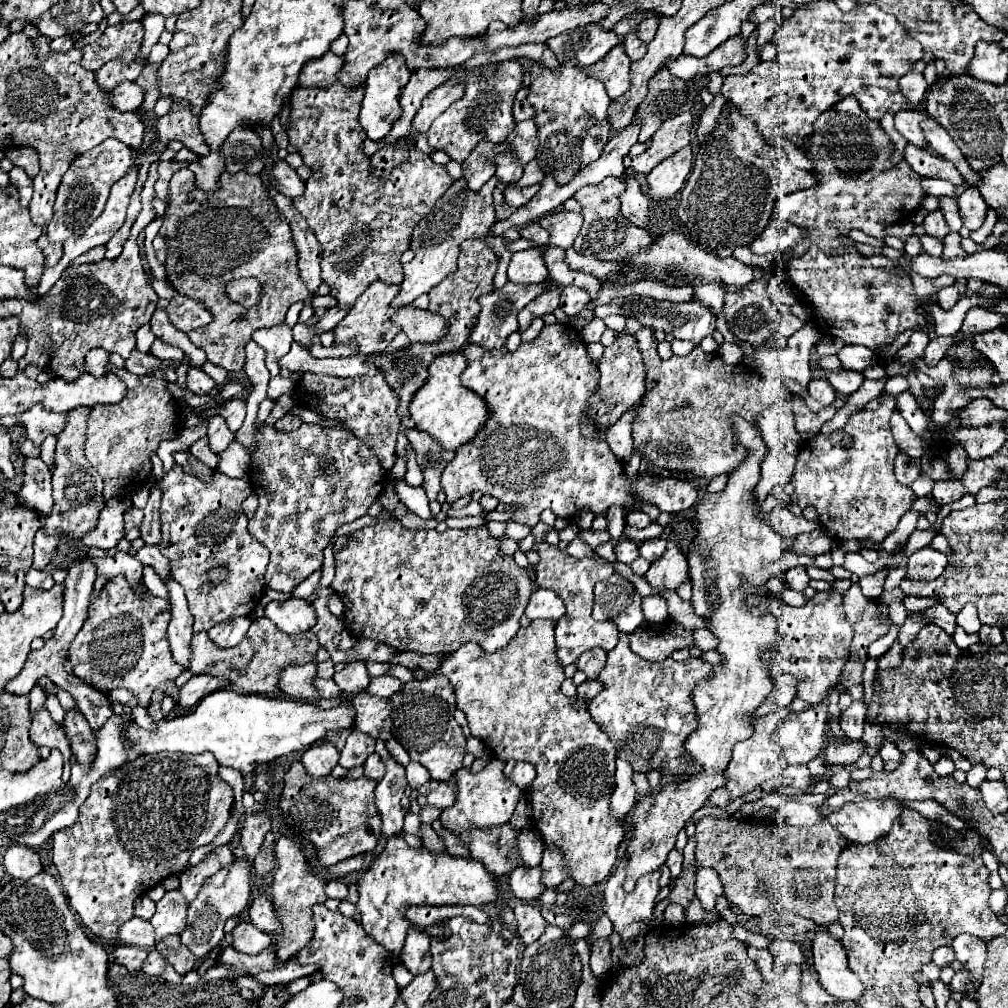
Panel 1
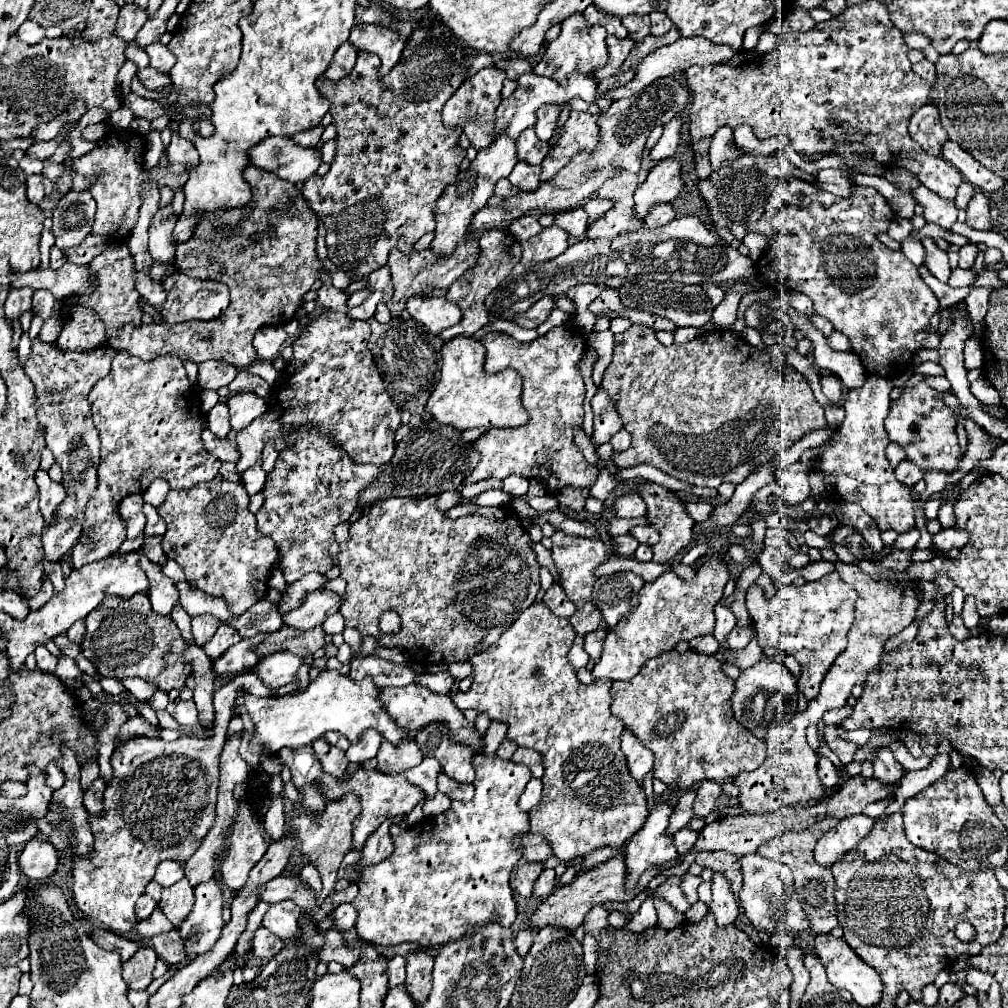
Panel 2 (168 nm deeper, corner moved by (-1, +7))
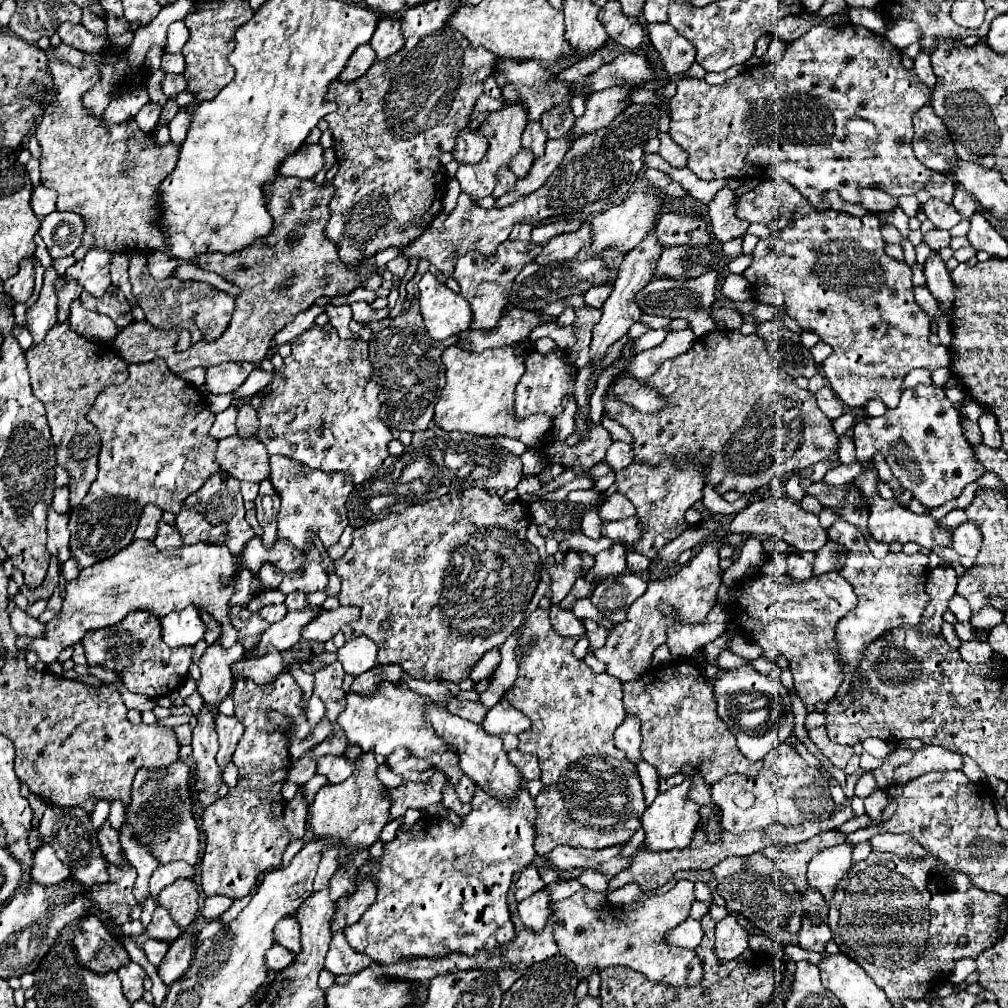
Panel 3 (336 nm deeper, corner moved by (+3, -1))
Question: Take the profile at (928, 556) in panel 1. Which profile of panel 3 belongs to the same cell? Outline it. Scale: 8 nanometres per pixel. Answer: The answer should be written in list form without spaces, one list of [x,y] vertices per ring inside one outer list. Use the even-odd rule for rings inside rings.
[[[970,521],[962,523],[952,531],[950,547],[962,557],[974,557],[978,553],[980,543],[982,543],[982,535],[978,535],[978,527],[974,527],[974,523]]]

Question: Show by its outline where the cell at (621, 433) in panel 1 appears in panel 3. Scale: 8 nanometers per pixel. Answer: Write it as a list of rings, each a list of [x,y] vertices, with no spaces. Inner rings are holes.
[[[614,441],[604,459],[606,463],[610,463],[610,467],[614,467],[614,471],[624,469],[626,465],[630,465],[630,445],[624,441]]]

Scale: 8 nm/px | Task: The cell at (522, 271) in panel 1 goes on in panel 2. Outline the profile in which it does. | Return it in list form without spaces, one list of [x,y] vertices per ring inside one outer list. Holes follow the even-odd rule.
[[[546,227],[540,231],[538,237],[526,239],[522,243],[524,255],[522,263],[538,263],[538,261],[550,261],[558,255],[562,255],[568,249],[568,233],[558,227]]]

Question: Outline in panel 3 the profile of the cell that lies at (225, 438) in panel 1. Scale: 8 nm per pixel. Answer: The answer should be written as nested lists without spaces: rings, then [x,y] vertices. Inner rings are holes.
[[[230,405],[226,411],[218,413],[218,415],[216,415],[216,421],[214,421],[212,429],[210,429],[210,435],[212,435],[214,439],[232,437],[234,431],[236,431],[236,423],[234,423],[234,421],[236,421],[236,413],[238,413],[238,409],[236,409],[234,405]]]

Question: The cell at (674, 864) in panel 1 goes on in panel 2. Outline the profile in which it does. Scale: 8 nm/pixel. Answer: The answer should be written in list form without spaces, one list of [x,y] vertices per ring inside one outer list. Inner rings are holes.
[[[684,827],[682,831],[678,831],[676,837],[674,837],[674,845],[676,845],[678,853],[680,853],[680,855],[686,855],[686,853],[694,847],[698,835],[700,835],[698,831],[692,831],[692,829],[688,829],[688,827]]]

